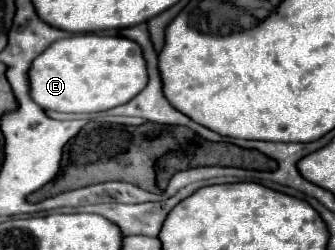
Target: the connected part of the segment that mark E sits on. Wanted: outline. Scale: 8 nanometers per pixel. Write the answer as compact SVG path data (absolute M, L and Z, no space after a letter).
M79 34L57 40L35 58L31 72L31 98L43 110L91 114L121 106L147 86L147 64L137 42L125 36Z

